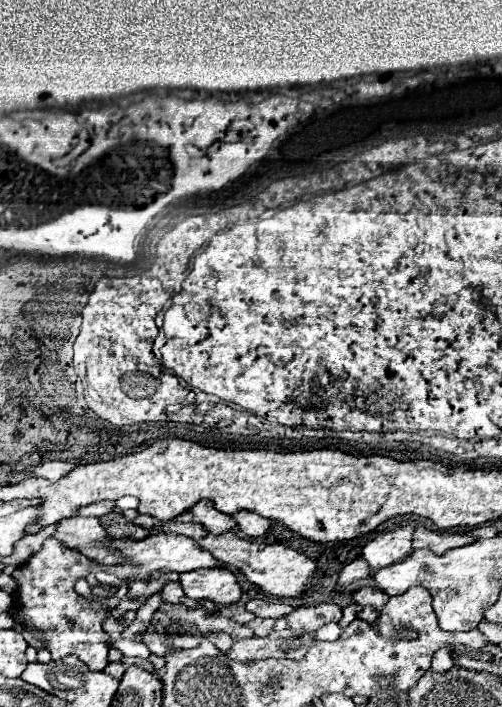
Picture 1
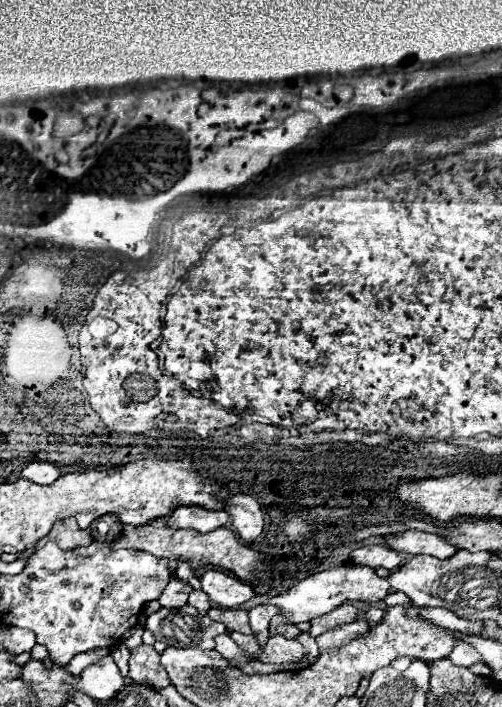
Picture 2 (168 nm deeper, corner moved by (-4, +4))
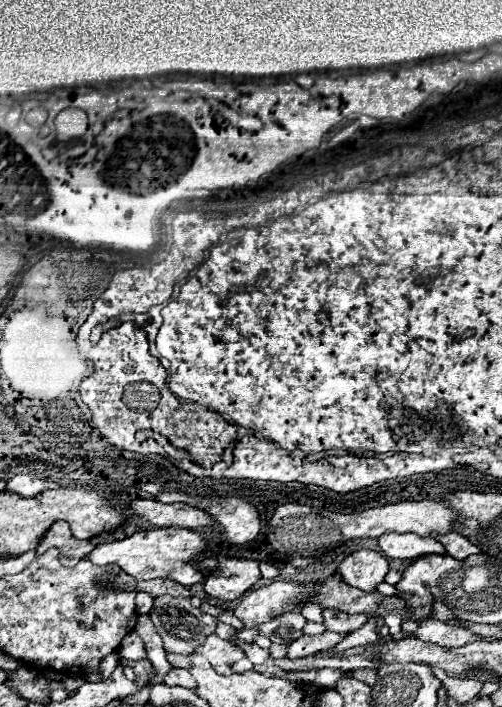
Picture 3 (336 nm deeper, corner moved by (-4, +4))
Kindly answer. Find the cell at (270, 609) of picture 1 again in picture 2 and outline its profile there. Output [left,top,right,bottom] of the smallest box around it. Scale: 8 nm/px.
[249,605,277,645]

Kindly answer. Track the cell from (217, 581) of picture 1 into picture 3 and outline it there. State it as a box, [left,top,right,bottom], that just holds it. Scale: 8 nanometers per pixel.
[205,559,259,601]

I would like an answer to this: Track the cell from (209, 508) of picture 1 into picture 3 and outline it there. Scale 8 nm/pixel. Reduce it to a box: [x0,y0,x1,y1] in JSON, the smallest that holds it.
[129,499,215,529]

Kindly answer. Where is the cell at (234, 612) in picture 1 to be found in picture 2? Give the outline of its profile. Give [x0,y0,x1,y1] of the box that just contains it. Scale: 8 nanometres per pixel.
[213,609,251,635]

